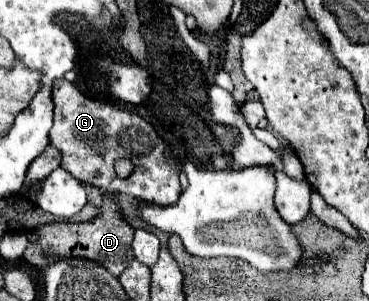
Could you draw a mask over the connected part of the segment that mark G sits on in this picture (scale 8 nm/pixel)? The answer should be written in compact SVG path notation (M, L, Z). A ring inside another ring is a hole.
M66 79L56 81L52 99L56 107L50 143L62 153L62 169L66 169L72 177L102 191L124 193L156 205L174 205L180 199L180 165L170 155L168 145L144 117L108 103L92 101ZM120 157L128 157L134 163L134 173L128 179L120 179L114 173L114 161Z

